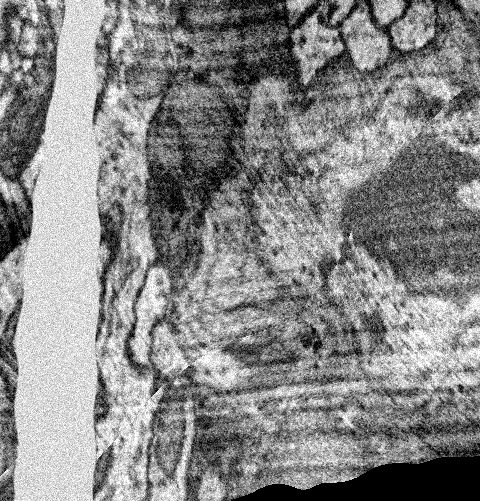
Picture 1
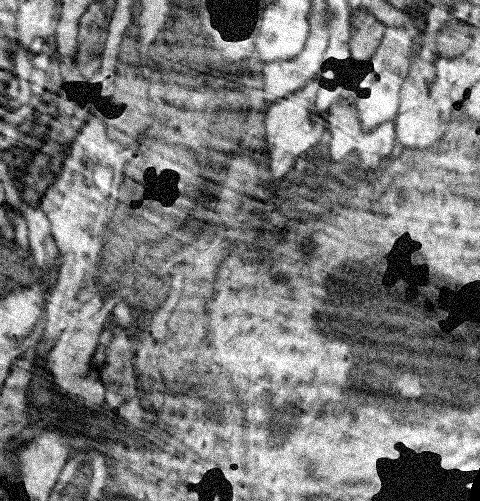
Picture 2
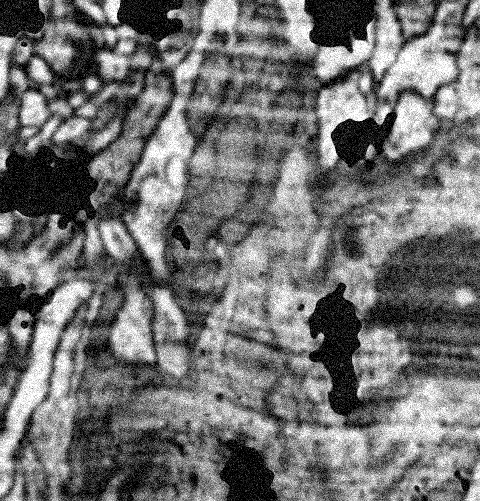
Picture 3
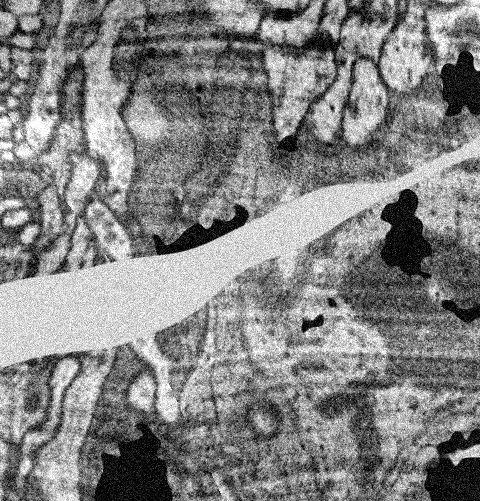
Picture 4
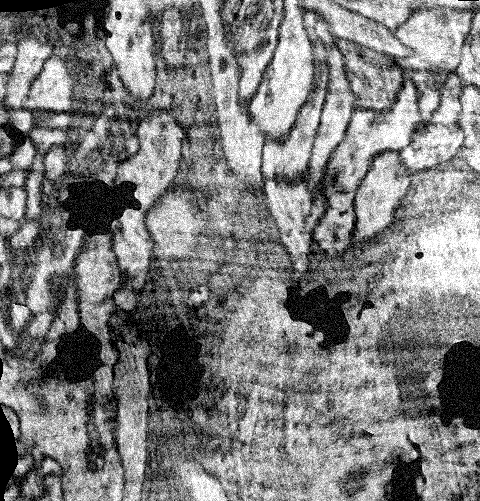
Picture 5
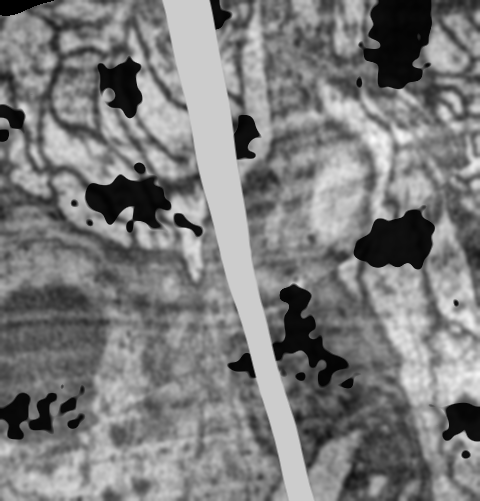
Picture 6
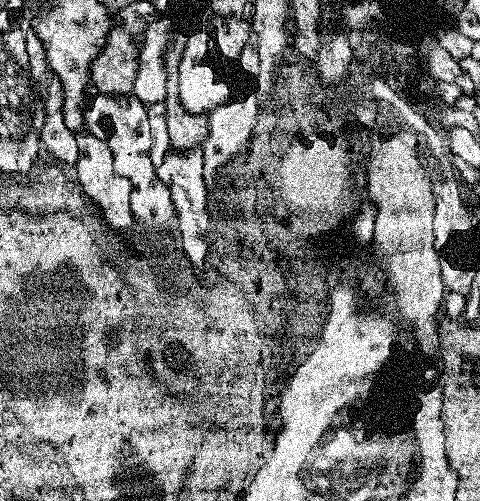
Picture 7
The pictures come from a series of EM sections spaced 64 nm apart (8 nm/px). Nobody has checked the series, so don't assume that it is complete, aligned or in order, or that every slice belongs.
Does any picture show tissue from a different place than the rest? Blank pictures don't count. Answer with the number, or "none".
none

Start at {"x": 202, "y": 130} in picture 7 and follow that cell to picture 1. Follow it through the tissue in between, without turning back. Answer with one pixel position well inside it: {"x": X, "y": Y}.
{"x": 299, "y": 1}

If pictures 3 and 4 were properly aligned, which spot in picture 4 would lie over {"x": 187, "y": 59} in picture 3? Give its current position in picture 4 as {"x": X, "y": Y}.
{"x": 97, "y": 36}

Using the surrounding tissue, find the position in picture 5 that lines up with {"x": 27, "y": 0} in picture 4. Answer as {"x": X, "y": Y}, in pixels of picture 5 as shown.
{"x": 64, "y": 90}

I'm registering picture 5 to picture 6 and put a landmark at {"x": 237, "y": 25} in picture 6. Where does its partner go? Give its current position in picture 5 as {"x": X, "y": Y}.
{"x": 230, "y": 44}

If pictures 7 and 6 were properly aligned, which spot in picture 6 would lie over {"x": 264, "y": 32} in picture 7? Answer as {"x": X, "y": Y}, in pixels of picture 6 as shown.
{"x": 264, "y": 46}

